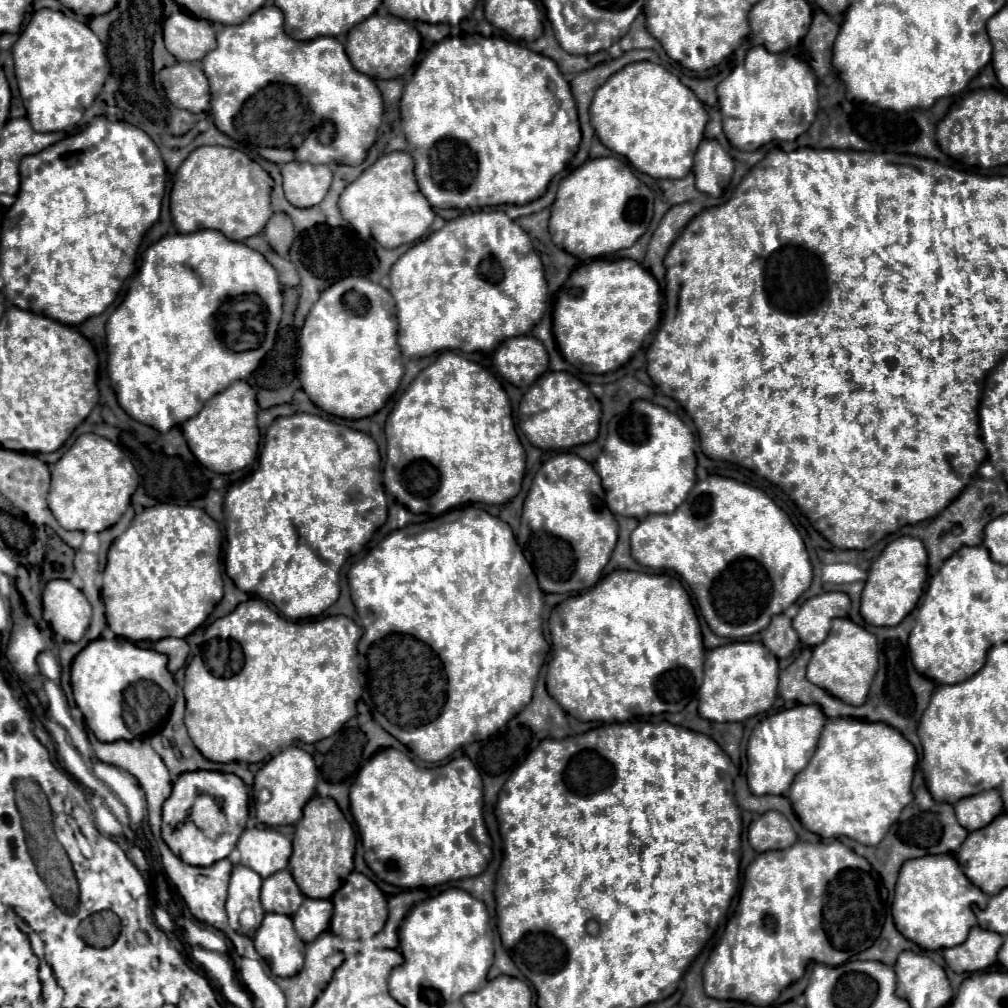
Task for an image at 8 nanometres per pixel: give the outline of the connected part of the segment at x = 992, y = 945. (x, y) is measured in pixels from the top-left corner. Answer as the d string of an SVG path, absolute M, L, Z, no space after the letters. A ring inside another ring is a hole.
M974 926L966 942L952 948L944 948L944 960L958 974L972 974L992 966L996 962L1000 946L1002 946L1000 934Z

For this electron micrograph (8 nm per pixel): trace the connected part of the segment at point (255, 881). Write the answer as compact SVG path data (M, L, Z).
M242 864L234 866L225 909L228 912L230 928L234 928L236 932L242 932L242 926L238 922L242 910L254 910L256 926L262 922L264 908L260 904L260 886L262 886L262 878L254 870L248 870L248 866Z

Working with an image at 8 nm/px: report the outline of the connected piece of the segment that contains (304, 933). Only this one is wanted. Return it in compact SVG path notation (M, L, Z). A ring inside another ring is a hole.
M304 898L298 912L292 916L294 928L304 942L312 942L318 934L326 932L332 918L332 902L330 900L314 900Z

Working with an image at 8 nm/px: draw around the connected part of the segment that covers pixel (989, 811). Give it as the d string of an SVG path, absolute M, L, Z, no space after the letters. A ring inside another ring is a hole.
M986 790L980 794L972 794L968 798L962 798L954 804L958 822L966 830L980 830L988 826L998 814L1004 812L1004 804L998 790Z

